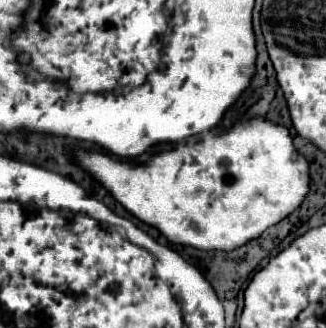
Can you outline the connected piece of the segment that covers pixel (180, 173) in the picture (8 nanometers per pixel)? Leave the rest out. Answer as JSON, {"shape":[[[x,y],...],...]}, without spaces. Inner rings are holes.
{"shape":[[[268,115],[240,119],[222,135],[208,135],[202,141],[178,143],[172,149],[158,151],[144,165],[82,147],[74,149],[74,163],[88,171],[126,211],[156,227],[168,241],[202,251],[234,251],[260,237],[268,227],[296,211],[310,189],[310,171],[304,155],[294,149],[286,125],[268,119]]]}

